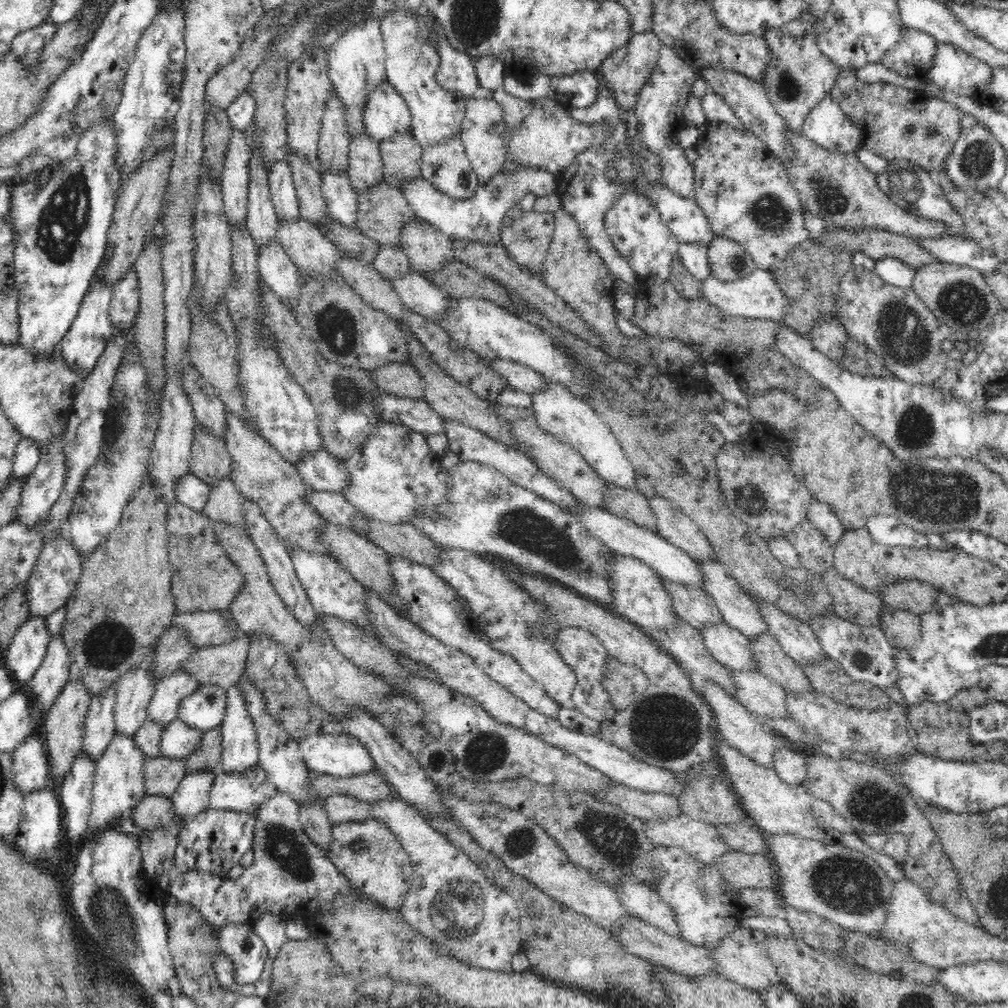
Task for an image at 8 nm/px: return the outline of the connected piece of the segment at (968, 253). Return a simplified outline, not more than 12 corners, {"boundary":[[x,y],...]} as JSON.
{"boundary":[[961,235],[916,238],[942,263],[982,274],[999,258]]}

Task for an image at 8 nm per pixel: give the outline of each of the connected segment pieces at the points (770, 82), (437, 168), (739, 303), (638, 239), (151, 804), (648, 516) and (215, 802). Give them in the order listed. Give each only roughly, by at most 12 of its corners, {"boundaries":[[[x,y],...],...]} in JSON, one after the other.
{"boundaries":[[[807,11],[763,38],[762,83],[798,134],[840,68]],[[460,136],[423,151],[422,175],[440,193],[479,188]],[[771,271],[722,282],[703,297],[736,317],[782,323],[789,301]],[[644,195],[606,214],[620,256],[649,288],[667,282],[680,242]],[[148,795],[127,814],[140,830],[174,826],[172,799]],[[606,484],[604,509],[657,533],[649,498]],[[259,765],[219,770],[208,808],[257,811],[277,788]]]}

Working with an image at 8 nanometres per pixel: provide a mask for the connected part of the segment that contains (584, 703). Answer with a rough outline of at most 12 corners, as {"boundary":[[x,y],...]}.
{"boundary":[[567,627],[555,648],[577,677],[571,702],[597,721],[617,709],[602,686],[604,646]]}

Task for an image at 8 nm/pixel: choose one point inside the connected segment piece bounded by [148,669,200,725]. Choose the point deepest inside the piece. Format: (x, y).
(170, 690)

